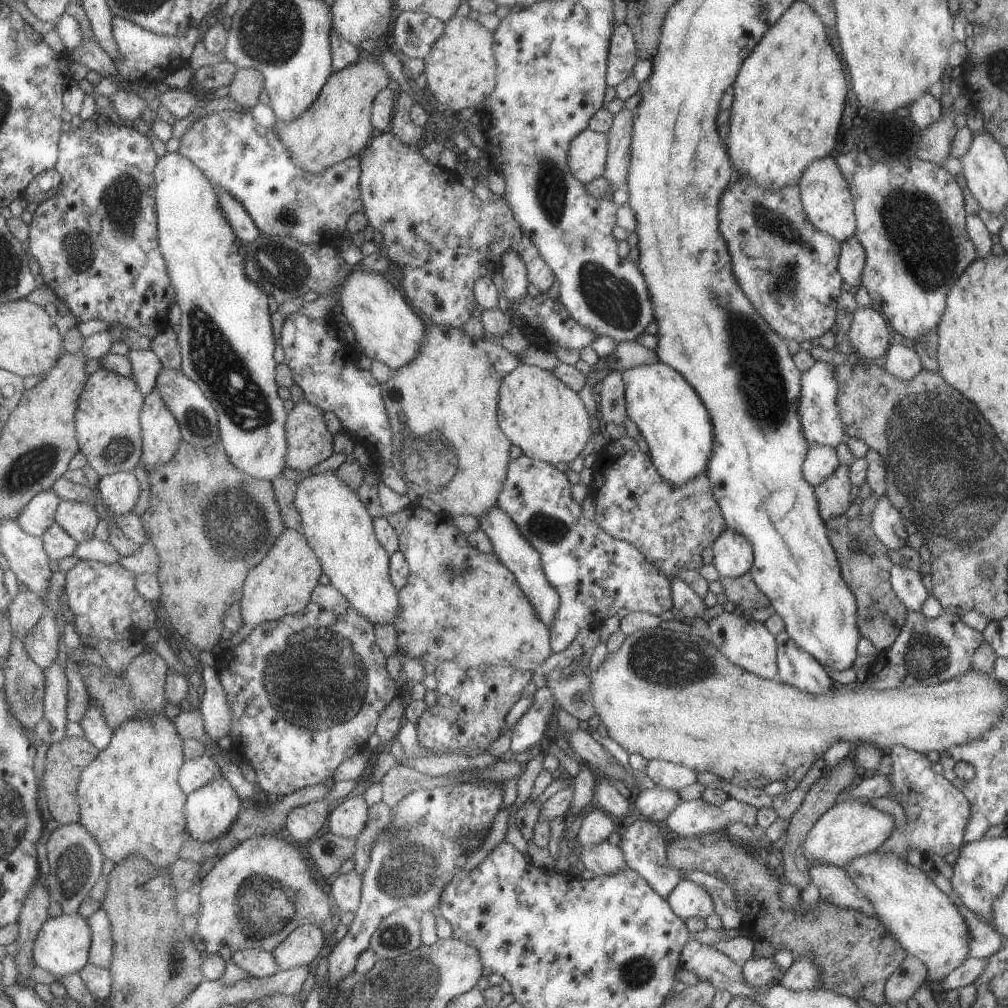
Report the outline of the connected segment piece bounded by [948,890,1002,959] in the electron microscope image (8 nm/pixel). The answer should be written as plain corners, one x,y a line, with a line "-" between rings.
952,890
948,897
953,904
957,905
957,910
967,925
968,956
984,959
999,950
1002,936
989,923
979,920
976,914
959,900
955,891

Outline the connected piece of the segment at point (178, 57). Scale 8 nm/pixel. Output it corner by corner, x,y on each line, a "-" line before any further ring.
116,16
114,18
114,37
118,42
118,47
122,52
122,58
116,61
119,72
131,83
146,80
151,68
161,68
163,70
172,71
187,67
195,44
199,42
199,30
197,27
190,28
185,36
170,37
167,35
155,34
153,31
147,30
139,26
136,22

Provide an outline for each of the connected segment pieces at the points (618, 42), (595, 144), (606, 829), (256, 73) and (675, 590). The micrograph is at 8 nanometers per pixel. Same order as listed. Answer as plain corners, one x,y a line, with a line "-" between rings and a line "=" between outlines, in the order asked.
614,23
612,26
612,33
609,39
609,46
606,56
606,75
605,82
606,86
615,86
620,82
623,82
626,78
629,78
633,74
633,65
638,59
634,36
631,32
631,29
627,24
623,23
=
583,129
570,141
567,166
582,185
602,176
606,163
608,138
606,133
=
597,805
591,806
589,811
580,823
576,840
578,845
596,845
605,841
614,829
612,820
603,814
=
241,67
229,89
229,95
242,107
253,108
266,88
266,76
259,69
=
677,576
670,578
670,595
672,607
670,611
677,616
676,620
684,623
691,618
703,618
706,606
700,598
683,580

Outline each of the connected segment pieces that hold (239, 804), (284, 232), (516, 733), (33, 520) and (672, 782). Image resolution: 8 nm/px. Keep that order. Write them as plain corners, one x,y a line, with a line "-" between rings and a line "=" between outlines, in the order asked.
225,776
217,777
209,785
188,795
186,830
190,835
202,843
214,843
218,838
225,837
230,829
238,821
244,808
243,800
235,787
=
233,110
215,111
208,115
201,116
195,121
192,127
180,139
179,151
187,158
190,158
210,179
215,185
221,185
222,189
231,193
237,200
240,200
249,214
256,220
257,226
261,229
263,234
269,236
288,237
297,239
302,243
331,243
333,239
338,239
346,229
346,222
354,212
362,208
360,199
358,180
360,177
360,160
359,157
347,157
345,161
335,163
333,166
327,167
318,173
310,173
306,170
301,170
296,167
291,160
291,151
286,147
279,135
273,132
273,129
268,129
263,126
251,113
235,112
=
543,686
531,698
529,710
525,710
513,726
507,757
513,758
517,752
538,745
543,735
548,733
548,721
556,709
554,696
=
53,489
37,494
18,518
23,530
34,537
43,537
56,523
62,498
=
649,759
643,771
655,787
676,792
697,780
695,777
697,773
694,770
659,759

